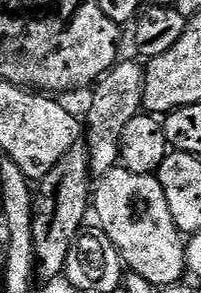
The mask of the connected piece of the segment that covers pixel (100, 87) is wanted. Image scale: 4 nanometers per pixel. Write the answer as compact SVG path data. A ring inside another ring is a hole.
M116 62L115 66L94 84L90 92L91 108L87 111L87 119L85 115L85 146L89 153L91 174L95 177L108 175L113 168L120 166L121 133L125 133L125 125L129 125L129 121L133 121L133 117L143 111L146 75L144 64L123 62Z

